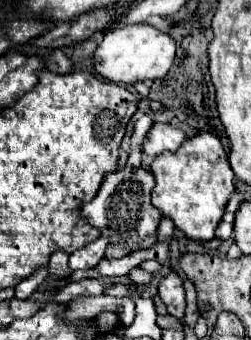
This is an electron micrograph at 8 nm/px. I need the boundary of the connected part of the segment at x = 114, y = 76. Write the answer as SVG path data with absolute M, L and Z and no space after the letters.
M139 23L107 31L103 41L95 49L95 71L111 83L137 83L145 79L153 81L167 75L167 71L173 65L173 59L175 59L175 41L167 33L151 25Z

